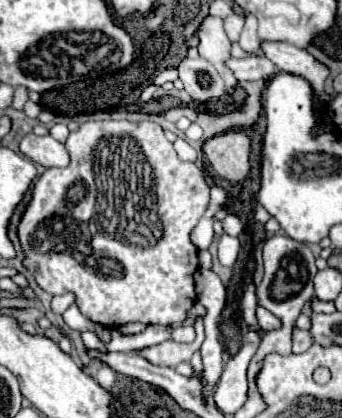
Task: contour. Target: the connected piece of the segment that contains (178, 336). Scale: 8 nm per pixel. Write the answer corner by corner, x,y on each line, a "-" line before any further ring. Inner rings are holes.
179,326
179,328
173,330
171,338
175,342
193,342
195,340
195,330
193,330
193,326

